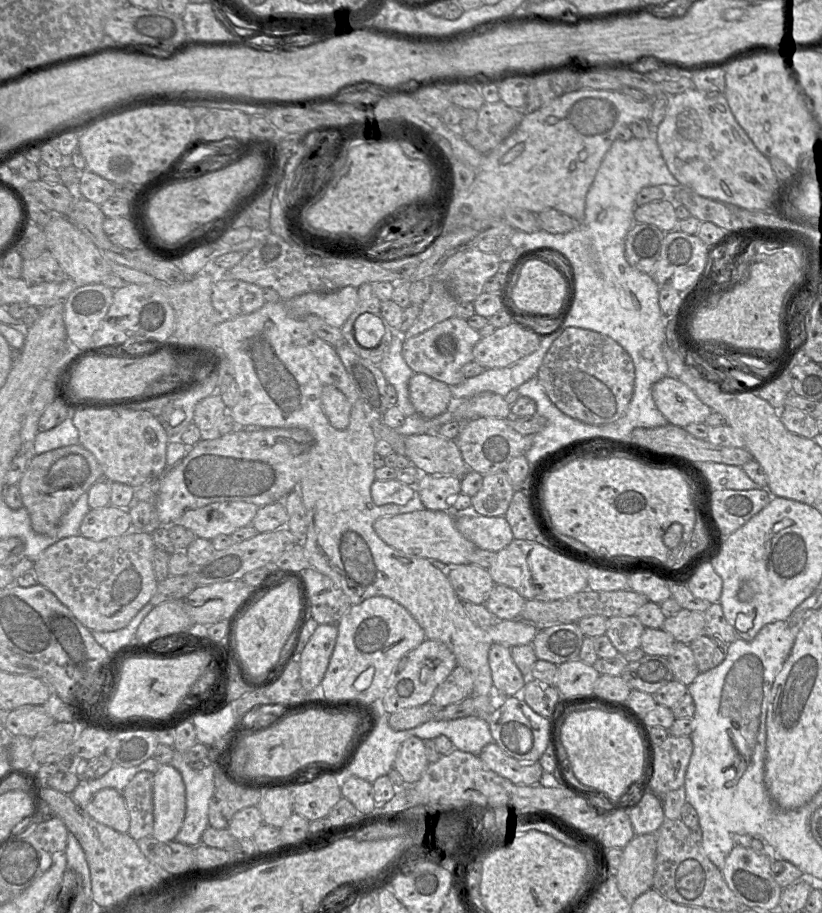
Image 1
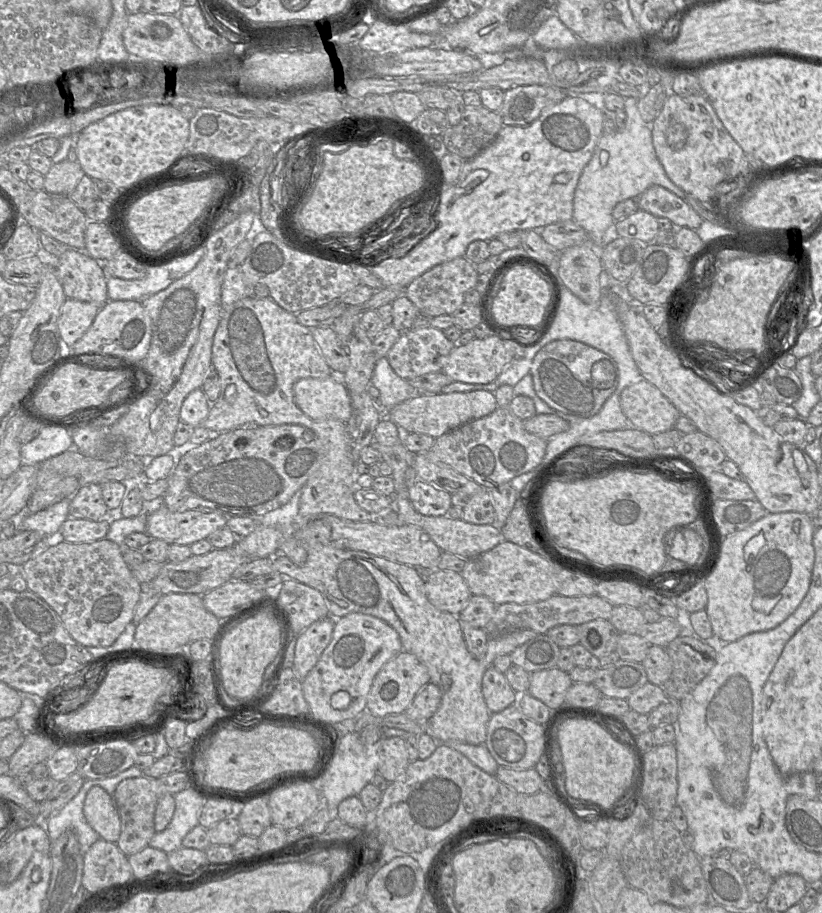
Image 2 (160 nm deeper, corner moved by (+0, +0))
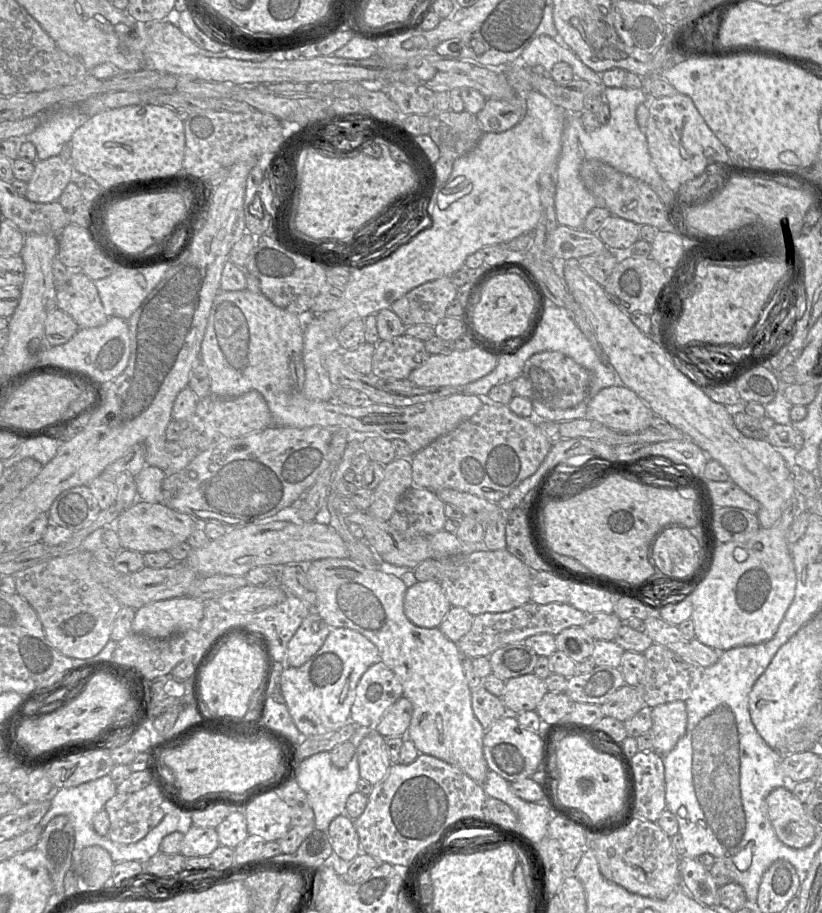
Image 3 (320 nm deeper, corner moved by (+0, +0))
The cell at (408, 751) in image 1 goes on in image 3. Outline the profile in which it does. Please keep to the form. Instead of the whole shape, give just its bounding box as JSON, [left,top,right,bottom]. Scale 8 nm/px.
[357,730,392,785]

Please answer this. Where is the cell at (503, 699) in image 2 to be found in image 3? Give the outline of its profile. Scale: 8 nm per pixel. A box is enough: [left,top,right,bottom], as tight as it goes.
[471,686,508,730]

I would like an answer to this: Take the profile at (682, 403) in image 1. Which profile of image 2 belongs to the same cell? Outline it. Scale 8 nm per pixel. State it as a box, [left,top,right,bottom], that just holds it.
[620,379,681,435]

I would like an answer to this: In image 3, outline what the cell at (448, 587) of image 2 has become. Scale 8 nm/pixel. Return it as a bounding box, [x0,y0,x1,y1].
[404,581,451,627]

